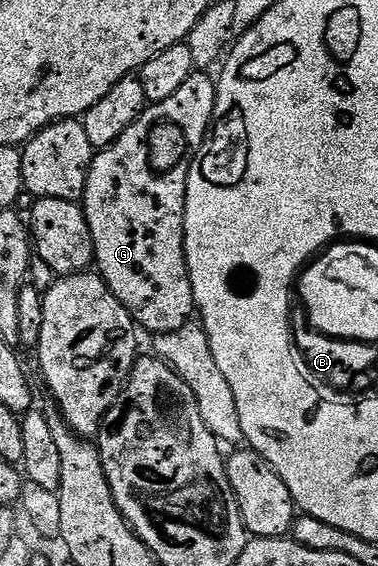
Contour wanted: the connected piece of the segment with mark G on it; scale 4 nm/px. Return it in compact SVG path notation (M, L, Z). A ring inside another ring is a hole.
M196 72L189 76L189 80L185 80L185 84L181 84L181 88L177 88L177 92L173 92L173 96L169 96L169 100L161 100L160 102L148 105L143 111L142 116L129 124L129 128L125 128L125 132L119 137L112 146L104 146L91 159L91 167L87 173L85 180L85 188L83 189L83 197L81 205L83 215L89 226L89 236L93 242L93 259L94 269L97 271L103 283L107 285L113 292L113 296L117 296L117 300L121 300L121 304L131 314L131 319L135 321L136 327L140 331L148 330L151 336L168 334L169 332L177 332L177 328L188 325L190 314L196 313L195 297L193 296L193 284L189 280L189 272L187 271L187 261L185 260L185 248L183 247L183 229L185 228L185 200L187 199L187 181L189 180L189 168L193 164L193 160L197 156L197 152L204 149L207 141L207 131L211 129L211 119L215 116L215 92L217 82L214 77L210 78L210 73Z

